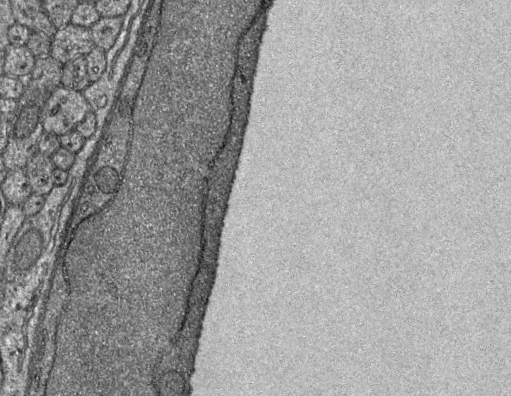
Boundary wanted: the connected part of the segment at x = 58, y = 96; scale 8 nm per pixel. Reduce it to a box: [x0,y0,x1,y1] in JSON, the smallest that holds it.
[44,85,91,136]

